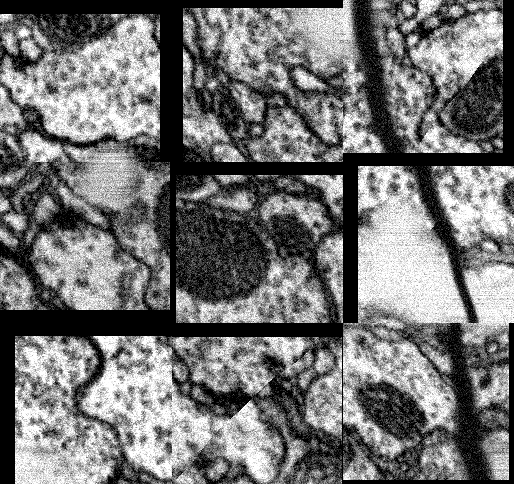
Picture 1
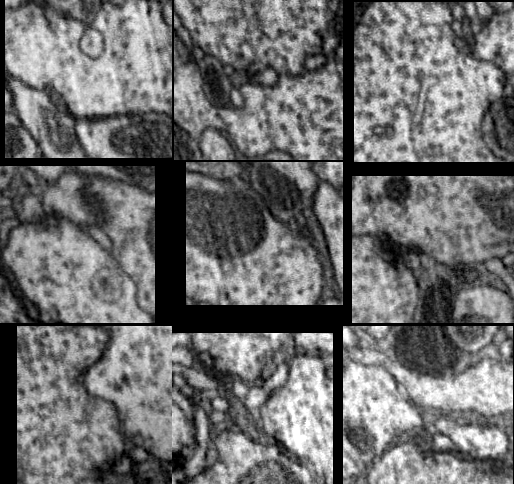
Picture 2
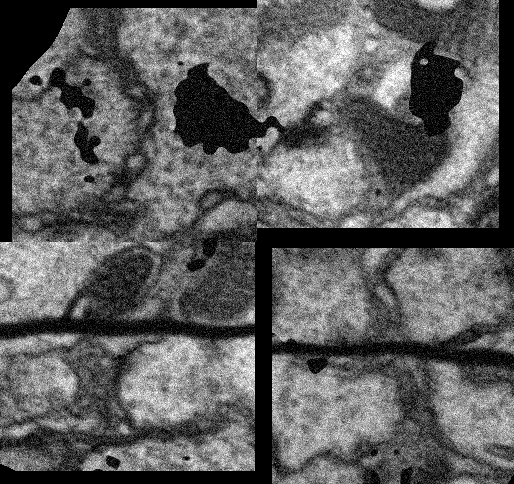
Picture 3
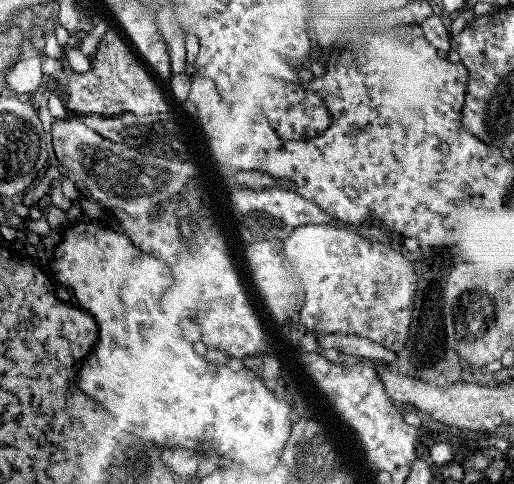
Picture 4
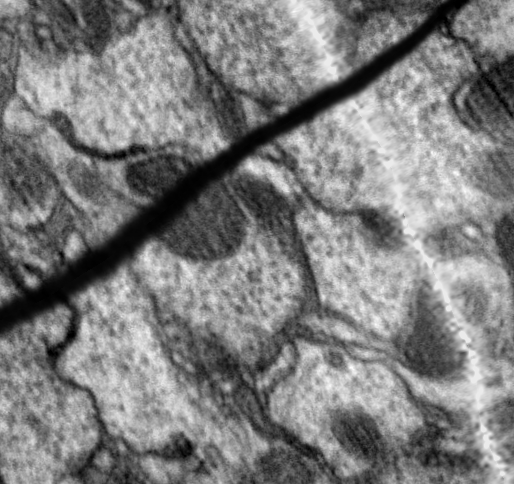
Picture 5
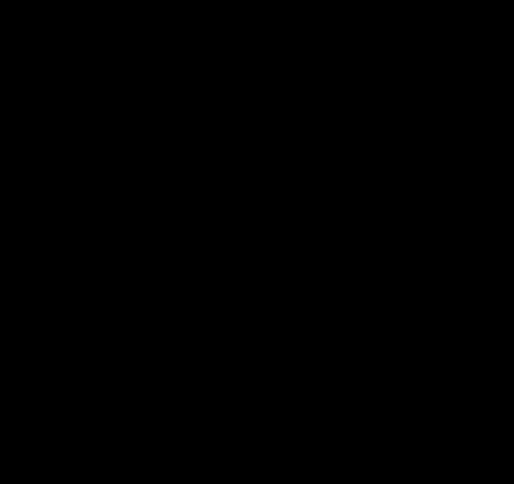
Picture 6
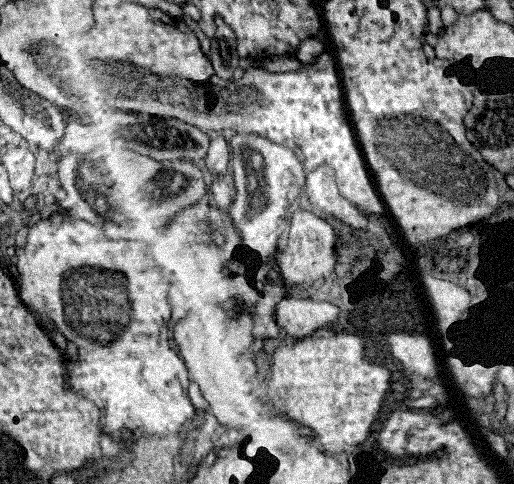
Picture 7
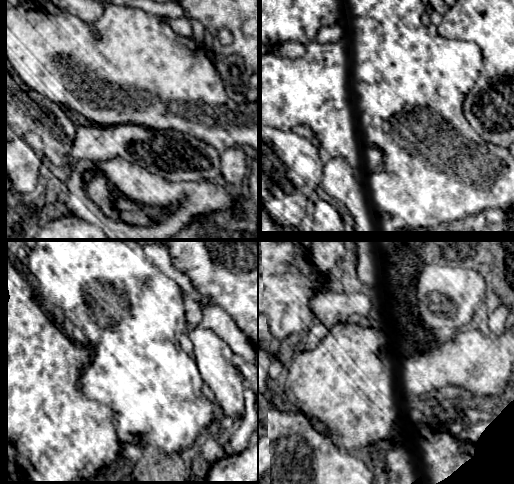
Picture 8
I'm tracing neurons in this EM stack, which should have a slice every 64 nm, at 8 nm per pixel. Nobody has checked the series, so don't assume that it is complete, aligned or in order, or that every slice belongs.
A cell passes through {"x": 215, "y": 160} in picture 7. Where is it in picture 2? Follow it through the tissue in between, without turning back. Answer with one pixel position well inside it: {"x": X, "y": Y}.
{"x": 218, "y": 152}

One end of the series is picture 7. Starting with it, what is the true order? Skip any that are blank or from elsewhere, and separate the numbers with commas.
7, 8, 3, 2, 5, 1, 4

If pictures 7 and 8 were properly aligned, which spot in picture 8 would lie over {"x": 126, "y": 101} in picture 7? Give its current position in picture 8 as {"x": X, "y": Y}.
{"x": 139, "y": 118}

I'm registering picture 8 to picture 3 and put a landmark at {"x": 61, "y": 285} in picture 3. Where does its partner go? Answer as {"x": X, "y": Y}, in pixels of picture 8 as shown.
{"x": 141, "y": 104}

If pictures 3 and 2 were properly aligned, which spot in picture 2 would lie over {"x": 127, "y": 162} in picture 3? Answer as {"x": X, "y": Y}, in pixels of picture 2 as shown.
{"x": 266, "y": 69}

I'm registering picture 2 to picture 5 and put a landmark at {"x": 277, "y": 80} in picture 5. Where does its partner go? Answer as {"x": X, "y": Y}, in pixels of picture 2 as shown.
{"x": 262, "y": 51}

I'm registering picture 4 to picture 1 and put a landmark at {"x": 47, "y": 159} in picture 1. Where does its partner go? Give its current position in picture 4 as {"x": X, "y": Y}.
{"x": 68, "y": 136}

